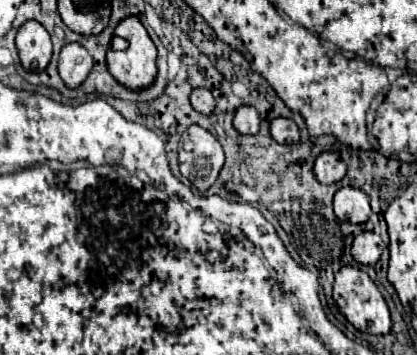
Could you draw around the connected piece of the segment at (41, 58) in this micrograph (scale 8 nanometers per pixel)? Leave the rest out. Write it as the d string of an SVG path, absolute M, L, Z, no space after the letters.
M30 20L20 26L16 34L16 48L22 68L28 72L46 70L52 58L52 42L42 24Z

